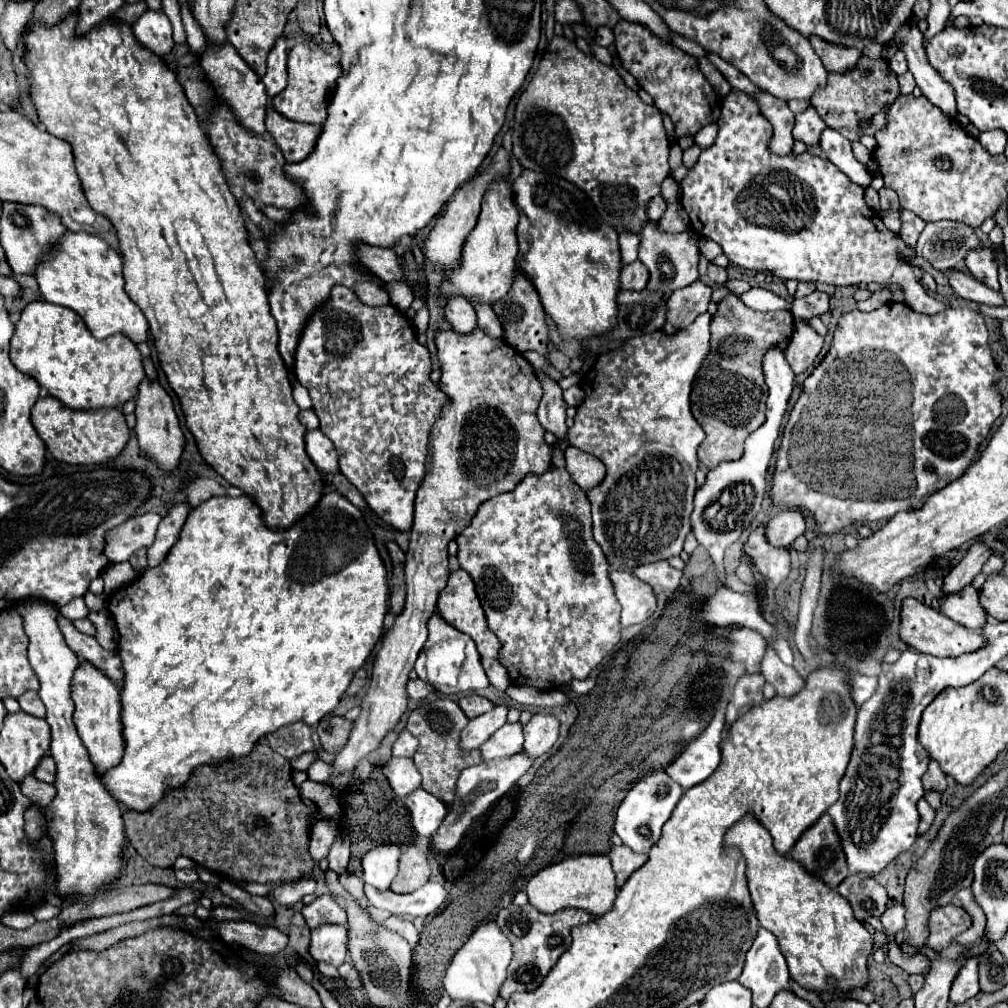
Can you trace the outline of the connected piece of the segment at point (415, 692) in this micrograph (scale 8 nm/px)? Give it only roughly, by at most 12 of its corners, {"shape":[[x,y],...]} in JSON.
{"shape":[[420,678],[408,682],[408,696],[422,700],[432,686],[420,682]]}

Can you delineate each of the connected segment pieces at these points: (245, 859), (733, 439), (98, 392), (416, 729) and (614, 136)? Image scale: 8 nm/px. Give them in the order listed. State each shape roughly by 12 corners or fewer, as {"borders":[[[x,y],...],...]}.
{"borders":[[[268,742],[198,766],[144,814],[152,866],[296,882],[316,806]],[[718,304],[690,396],[708,470],[766,420],[762,358],[794,316]],[[30,302],[10,360],[72,410],[120,408],[146,376],[126,334]],[[454,700],[412,710],[422,788],[446,804],[462,768],[482,762],[458,750],[468,718]],[[554,38],[514,114],[522,168],[638,234],[662,116]]]}

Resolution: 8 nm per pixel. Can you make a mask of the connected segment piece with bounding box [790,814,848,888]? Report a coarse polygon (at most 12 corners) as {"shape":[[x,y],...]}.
{"shape":[[822,814],[790,850],[836,888],[848,862],[832,818]]}

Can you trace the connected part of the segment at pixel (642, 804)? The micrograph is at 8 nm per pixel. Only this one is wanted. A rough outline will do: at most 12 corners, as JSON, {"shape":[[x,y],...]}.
{"shape":[[666,772],[622,800],[614,832],[646,854],[682,798]]}

